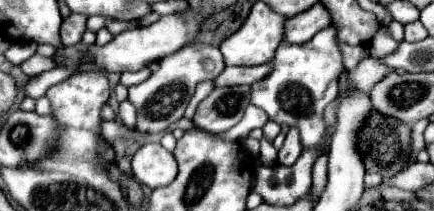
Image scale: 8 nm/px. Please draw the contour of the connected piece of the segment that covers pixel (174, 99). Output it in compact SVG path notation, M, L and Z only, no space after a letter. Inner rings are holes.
M191 43L177 53L159 61L159 69L139 85L129 87L129 101L137 109L137 131L139 133L161 133L167 125L181 119L187 103L191 101L199 81L213 81L221 69L225 69L219 47L207 43Z

